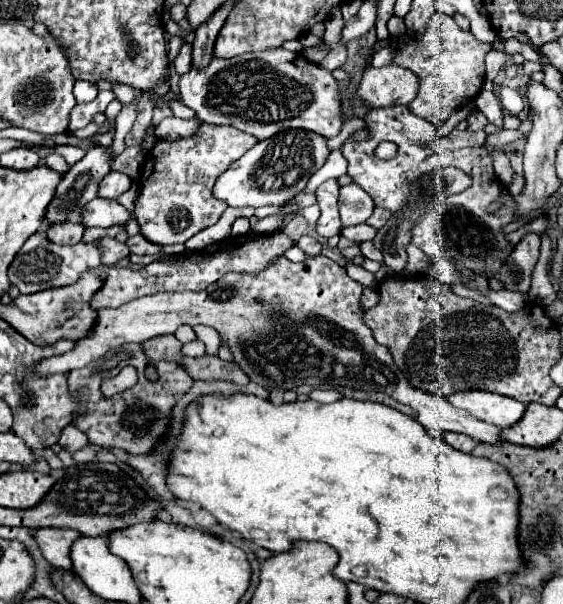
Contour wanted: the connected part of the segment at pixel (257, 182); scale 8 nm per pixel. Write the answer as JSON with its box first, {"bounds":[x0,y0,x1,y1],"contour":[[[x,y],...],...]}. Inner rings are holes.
{"bounds":[213,129,329,207],"contour":[[[287,129],[251,147],[241,159],[237,159],[215,183],[213,193],[217,199],[231,207],[261,207],[283,205],[289,197],[299,193],[309,177],[329,157],[327,139],[315,131]]]}

